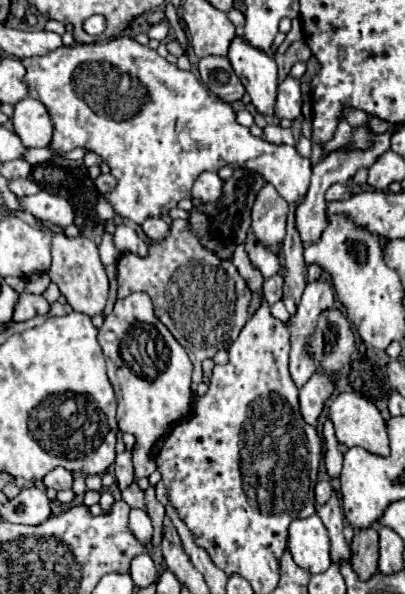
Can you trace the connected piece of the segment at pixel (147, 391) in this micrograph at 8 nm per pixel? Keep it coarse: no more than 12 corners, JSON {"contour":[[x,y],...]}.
{"contour":[[146,292],[116,300],[98,342],[136,438],[152,446],[188,416],[192,362]]}

